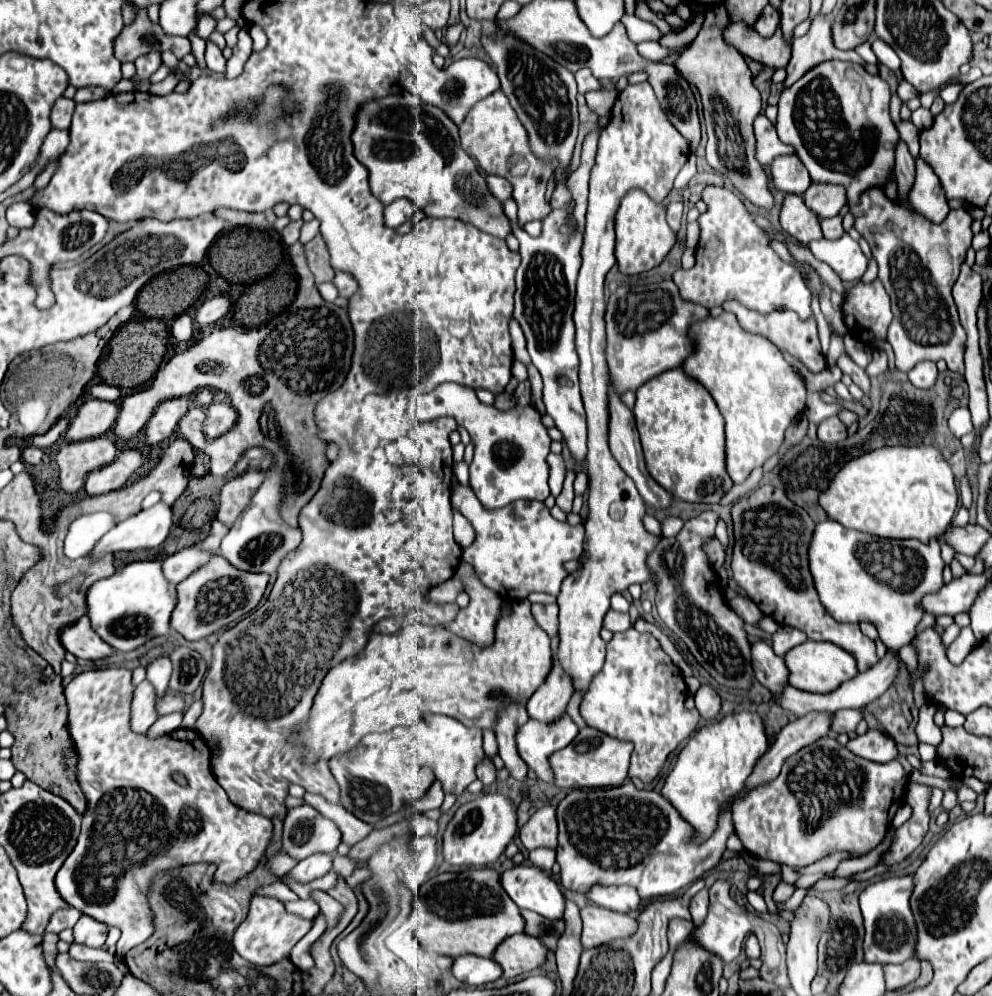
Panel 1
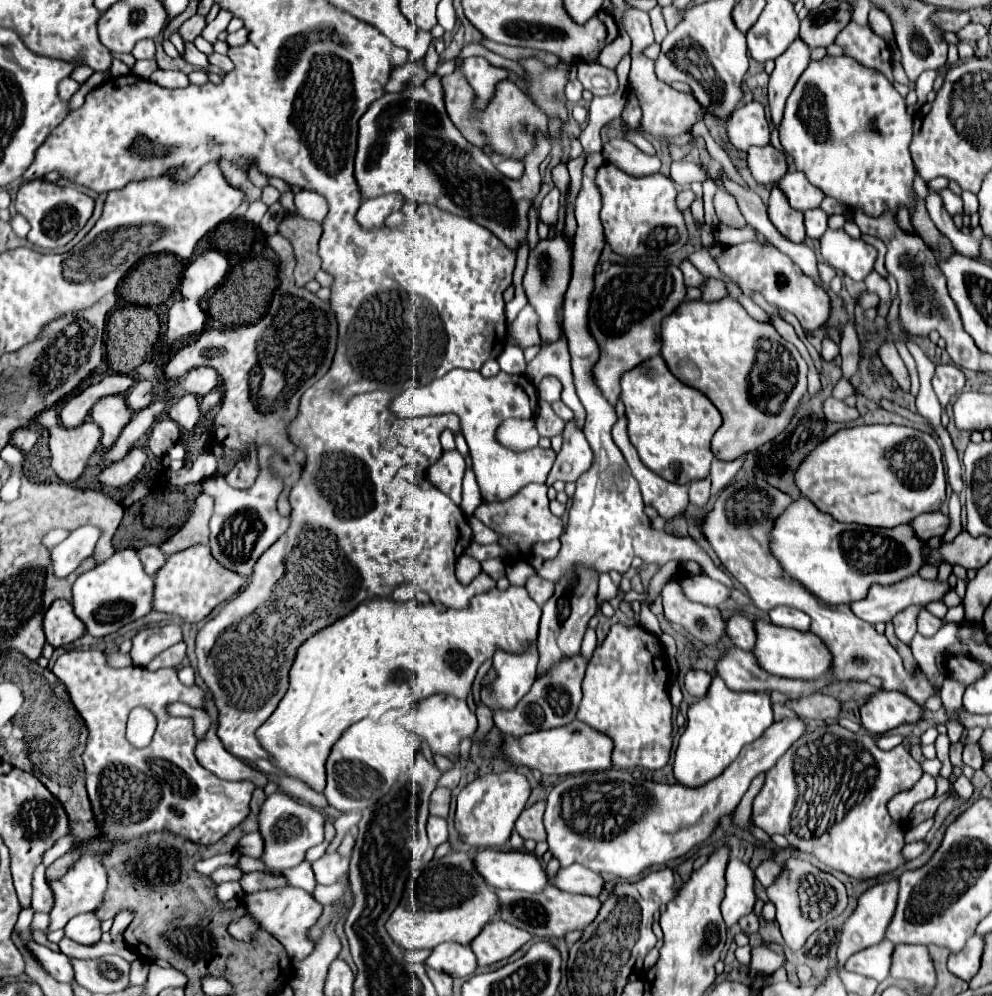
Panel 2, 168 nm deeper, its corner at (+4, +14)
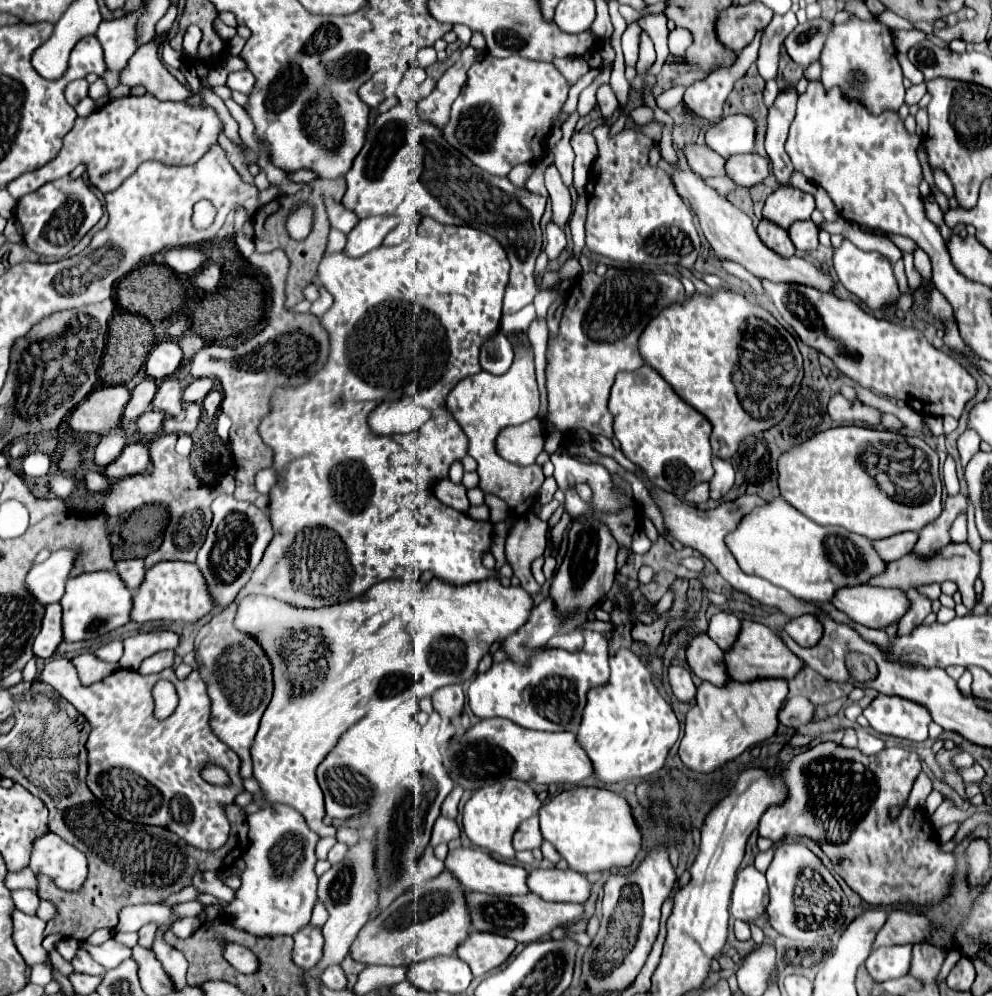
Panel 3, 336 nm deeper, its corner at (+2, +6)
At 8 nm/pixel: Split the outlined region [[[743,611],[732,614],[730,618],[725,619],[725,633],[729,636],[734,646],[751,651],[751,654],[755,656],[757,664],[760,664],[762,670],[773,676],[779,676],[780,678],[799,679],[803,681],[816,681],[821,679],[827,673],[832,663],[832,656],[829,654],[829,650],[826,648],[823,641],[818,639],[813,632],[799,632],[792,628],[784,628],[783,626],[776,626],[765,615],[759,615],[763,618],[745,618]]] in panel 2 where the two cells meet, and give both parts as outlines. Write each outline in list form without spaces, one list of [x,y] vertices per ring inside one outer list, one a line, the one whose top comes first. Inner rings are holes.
[[[743,611],[732,614],[725,619],[725,633],[729,636],[734,646],[751,651],[756,644],[756,632],[754,629],[753,618],[745,618]]]
[[[759,616],[763,618],[753,618],[757,639],[751,654],[755,656],[762,670],[780,678],[803,681],[816,681],[829,673],[832,656],[818,636],[815,636],[813,632],[799,632],[792,628],[776,626],[767,616]]]

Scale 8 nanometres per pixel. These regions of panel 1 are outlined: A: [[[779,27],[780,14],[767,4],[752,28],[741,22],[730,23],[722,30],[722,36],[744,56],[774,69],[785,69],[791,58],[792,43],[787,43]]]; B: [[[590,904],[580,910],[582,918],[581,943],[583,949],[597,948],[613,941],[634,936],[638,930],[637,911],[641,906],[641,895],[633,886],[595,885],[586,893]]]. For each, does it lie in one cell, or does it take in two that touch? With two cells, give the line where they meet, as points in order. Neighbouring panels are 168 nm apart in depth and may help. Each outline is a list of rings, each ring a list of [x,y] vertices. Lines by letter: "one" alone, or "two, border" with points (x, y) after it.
A: two, border (778, 27), (769, 37), (763, 37), (751, 28)
B: two, border (590, 904), (598, 904), (614, 911), (634, 915)

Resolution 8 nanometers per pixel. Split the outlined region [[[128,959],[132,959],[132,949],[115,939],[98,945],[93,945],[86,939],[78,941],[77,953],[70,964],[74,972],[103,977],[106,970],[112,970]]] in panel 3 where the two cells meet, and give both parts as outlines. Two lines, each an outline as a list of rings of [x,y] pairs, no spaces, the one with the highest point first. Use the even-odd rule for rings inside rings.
[[[88,939],[78,941],[78,949],[87,951],[91,959],[98,962],[104,970],[112,970],[124,960],[132,959],[132,949],[115,939],[109,939],[98,945],[89,943]]]
[[[82,949],[77,950],[77,953],[73,959],[71,959],[70,964],[72,964],[74,972],[83,974],[103,977],[104,972],[106,972],[106,970],[104,970],[104,968],[102,968],[98,962],[95,962],[95,960],[91,959],[91,956],[89,953],[87,953],[87,951]]]

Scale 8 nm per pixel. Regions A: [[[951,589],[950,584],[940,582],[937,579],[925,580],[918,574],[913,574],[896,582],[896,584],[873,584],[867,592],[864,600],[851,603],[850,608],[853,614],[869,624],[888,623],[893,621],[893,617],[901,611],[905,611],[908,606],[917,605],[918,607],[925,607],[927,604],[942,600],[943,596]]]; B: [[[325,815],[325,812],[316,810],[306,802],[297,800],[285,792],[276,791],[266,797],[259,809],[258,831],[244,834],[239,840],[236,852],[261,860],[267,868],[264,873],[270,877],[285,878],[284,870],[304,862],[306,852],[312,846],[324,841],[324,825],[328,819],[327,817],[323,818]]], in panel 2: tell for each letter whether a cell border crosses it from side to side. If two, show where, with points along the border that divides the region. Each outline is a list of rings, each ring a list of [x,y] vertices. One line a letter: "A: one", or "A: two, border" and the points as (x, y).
A: one
B: two, border (258, 830), (263, 843), (262, 851), (258, 858)

